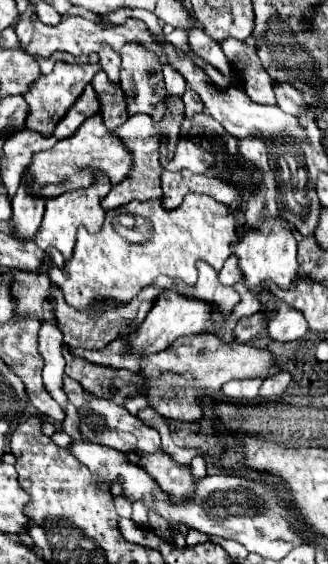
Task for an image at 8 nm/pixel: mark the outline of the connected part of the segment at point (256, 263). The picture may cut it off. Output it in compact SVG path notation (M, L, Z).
M266 221L260 229L250 229L244 239L234 245L232 253L238 257L238 269L242 273L242 283L246 289L256 289L260 303L264 305L264 321L268 323L272 317L276 317L276 305L274 295L268 289L266 283L276 283L278 287L286 289L286 285L292 283L292 277L298 273L298 261L296 261L296 239L292 235L292 227L286 221Z

